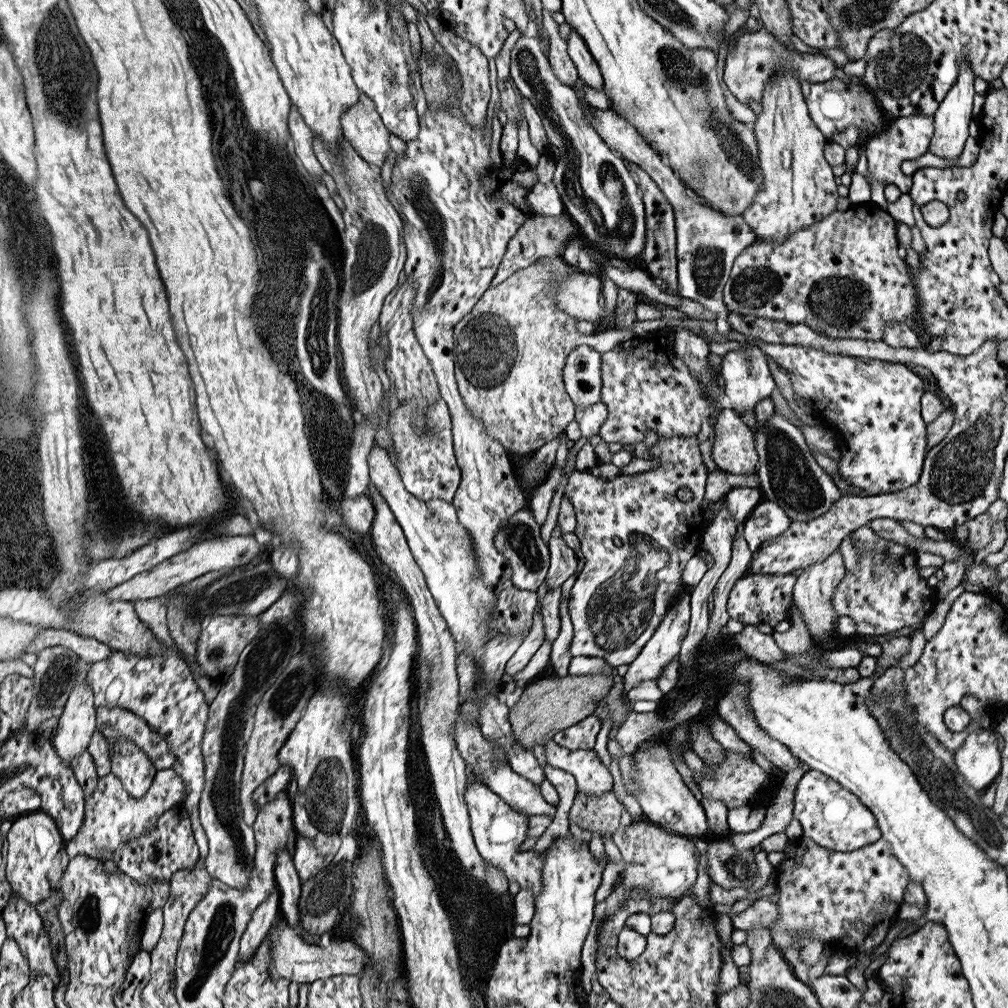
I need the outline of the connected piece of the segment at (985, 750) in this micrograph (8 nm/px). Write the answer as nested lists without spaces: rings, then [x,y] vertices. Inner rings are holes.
[[[971,728],[971,734],[967,736],[967,740],[963,742],[963,746],[953,754],[955,756],[955,766],[957,766],[957,772],[963,776],[963,780],[965,780],[965,784],[967,786],[971,786],[973,790],[985,790],[987,786],[991,786],[991,784],[995,784],[995,778],[999,776],[999,772],[1001,772],[1001,752],[999,752],[999,748],[1001,748],[1001,736],[995,736],[991,730],[979,730],[979,732],[975,732],[973,728]]]

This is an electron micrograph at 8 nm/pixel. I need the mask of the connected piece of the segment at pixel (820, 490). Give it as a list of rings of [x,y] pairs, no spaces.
[[[755,408],[749,410],[737,410],[737,414],[743,418],[747,416],[751,420],[749,428],[753,430],[755,438],[755,452],[759,456],[757,464],[757,478],[759,486],[757,490],[763,494],[765,502],[773,502],[779,508],[785,510],[785,514],[791,518],[791,522],[807,522],[817,520],[819,516],[825,516],[825,512],[831,510],[831,506],[841,500],[845,494],[837,490],[831,476],[823,472],[823,468],[815,462],[811,448],[805,444],[803,432],[789,424],[787,418],[781,414],[773,414],[765,422],[755,420]]]

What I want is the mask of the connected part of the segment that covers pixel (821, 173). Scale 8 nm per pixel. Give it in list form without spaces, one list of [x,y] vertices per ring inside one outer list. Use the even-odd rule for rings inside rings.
[[[787,70],[773,74],[767,80],[759,104],[761,112],[757,114],[751,130],[757,140],[761,188],[755,202],[741,216],[753,228],[757,240],[783,242],[801,228],[831,216],[839,198],[839,186],[835,184],[833,166],[829,166],[823,156],[823,148],[829,140],[811,118],[811,108],[801,94],[799,72]]]

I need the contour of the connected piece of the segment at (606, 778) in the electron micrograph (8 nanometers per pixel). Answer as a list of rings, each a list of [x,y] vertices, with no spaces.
[[[553,738],[543,744],[545,758],[551,768],[561,768],[575,776],[577,792],[585,796],[601,796],[607,790],[613,790],[613,778],[609,770],[599,762],[593,750],[571,752],[565,746],[559,746]]]

